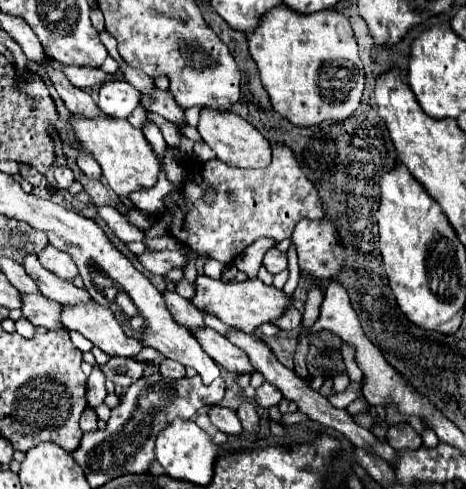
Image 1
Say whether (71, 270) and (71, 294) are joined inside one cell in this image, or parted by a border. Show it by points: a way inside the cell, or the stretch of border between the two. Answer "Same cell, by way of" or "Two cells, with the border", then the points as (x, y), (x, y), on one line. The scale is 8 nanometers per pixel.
Two cells, with the border (36, 254), (39, 263), (45, 269), (61, 276), (61, 279), (72, 281)

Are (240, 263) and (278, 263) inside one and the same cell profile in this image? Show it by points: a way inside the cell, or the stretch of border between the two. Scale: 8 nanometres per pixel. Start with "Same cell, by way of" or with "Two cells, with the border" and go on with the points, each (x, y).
Two cells, with the border (262, 266), (262, 260), (265, 256), (265, 253), (269, 249), (276, 247)

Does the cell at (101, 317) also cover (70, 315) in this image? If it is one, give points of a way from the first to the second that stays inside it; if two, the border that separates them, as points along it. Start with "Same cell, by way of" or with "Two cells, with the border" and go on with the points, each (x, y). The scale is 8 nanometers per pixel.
Same cell, by way of (86, 319)

